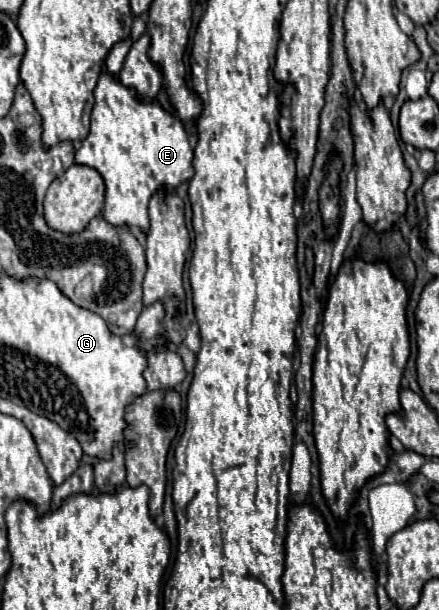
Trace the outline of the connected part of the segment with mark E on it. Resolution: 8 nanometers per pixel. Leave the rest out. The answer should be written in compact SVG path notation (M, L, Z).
M108 71L100 73L100 79L94 87L94 109L90 117L90 133L88 137L80 143L76 151L76 163L94 167L106 183L106 201L104 201L104 211L102 215L106 221L112 225L136 225L140 231L148 231L150 219L148 219L148 201L152 193L160 187L176 189L178 183L188 181L192 177L192 147L188 133L184 129L184 123L162 109L162 105L156 99L140 99L138 93L132 87L124 87L114 75Z

